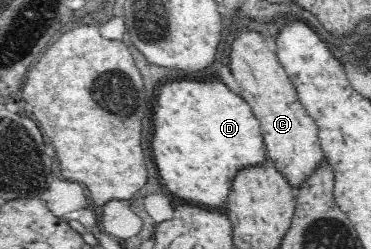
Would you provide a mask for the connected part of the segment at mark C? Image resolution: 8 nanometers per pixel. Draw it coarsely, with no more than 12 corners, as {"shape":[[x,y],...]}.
{"shape":[[261,33],[229,71],[267,158],[297,191],[325,161],[318,126]]}

